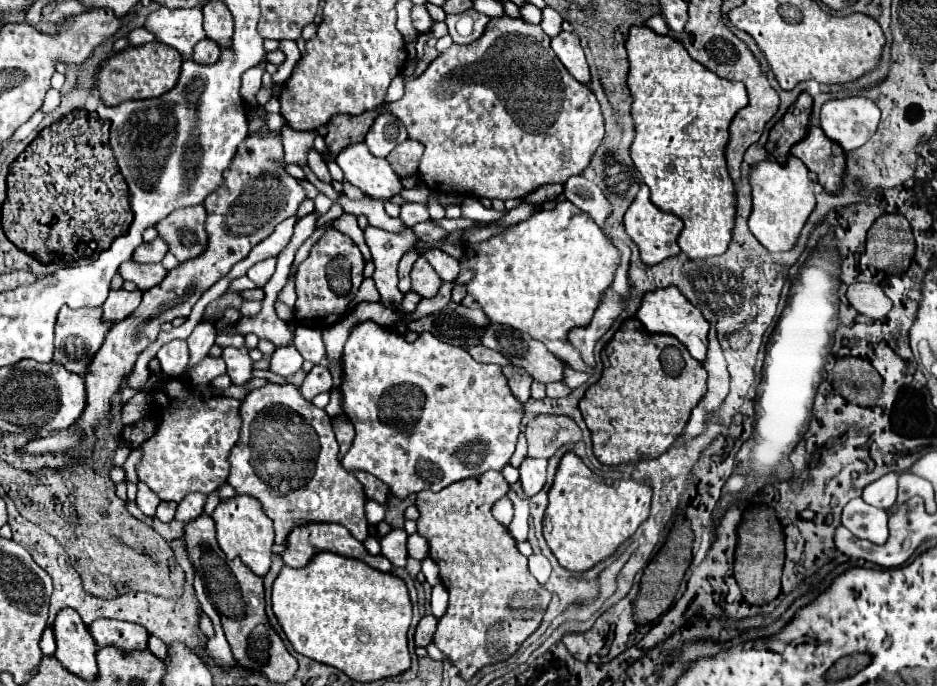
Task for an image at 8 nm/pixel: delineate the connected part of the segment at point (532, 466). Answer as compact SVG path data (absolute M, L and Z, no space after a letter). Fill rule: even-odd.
M526 456L518 470L520 470L520 482L522 482L524 494L528 498L538 494L546 482L546 460L536 460Z

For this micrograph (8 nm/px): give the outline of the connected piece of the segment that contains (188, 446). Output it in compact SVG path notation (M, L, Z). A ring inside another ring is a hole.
M172 378L164 384L169 384L163 390L170 403L160 408L160 426L156 434L142 444L144 456L138 464L138 478L146 482L160 500L180 502L190 492L210 494L226 484L228 478L228 452L238 442L242 426L238 416L240 400L228 396L198 400L191 386L180 379ZM185 401L187 406L178 404Z

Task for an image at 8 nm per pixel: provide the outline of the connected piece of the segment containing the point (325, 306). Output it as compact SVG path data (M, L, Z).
M332 226L326 234L314 244L308 258L298 266L296 274L296 306L294 306L294 320L300 326L310 326L316 330L324 330L336 322L340 322L348 310L354 294L358 292L364 276L364 256L358 246L346 234L334 230Z

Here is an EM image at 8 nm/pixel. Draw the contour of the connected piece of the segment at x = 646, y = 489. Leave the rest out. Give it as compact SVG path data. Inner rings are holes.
M566 452L554 474L554 484L548 490L548 506L542 520L546 544L564 568L584 572L608 558L636 532L636 528L648 518L650 498L650 482L636 482L634 478L602 478L592 472L580 456Z

